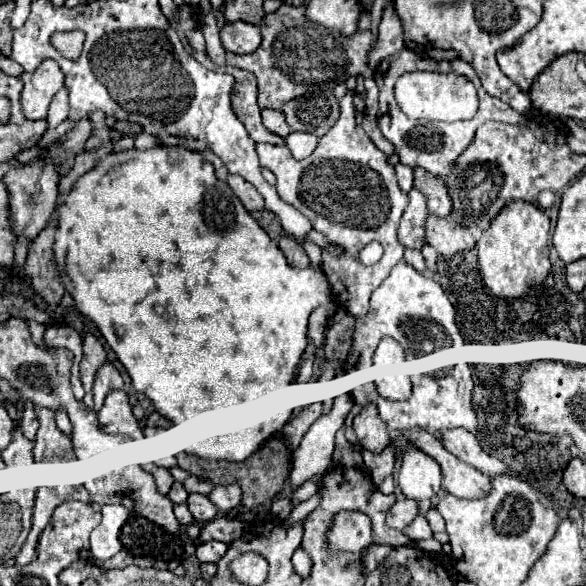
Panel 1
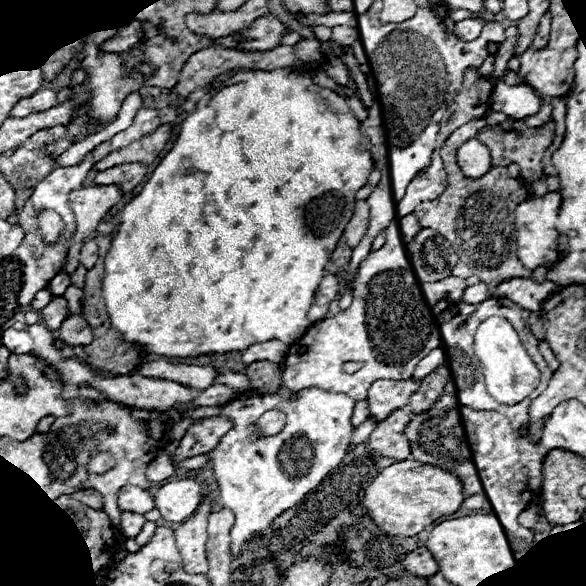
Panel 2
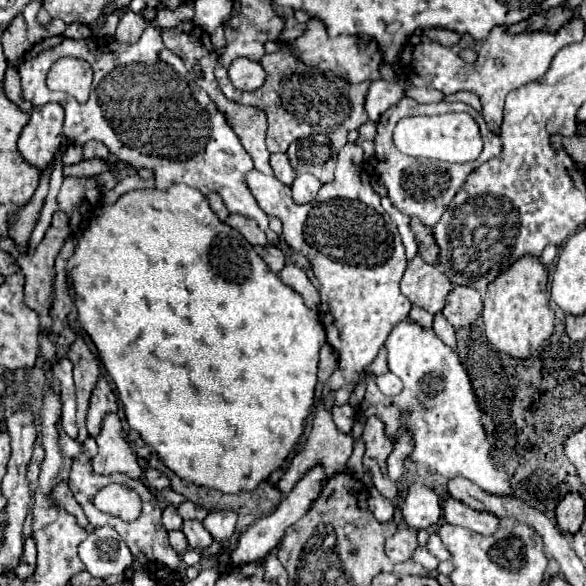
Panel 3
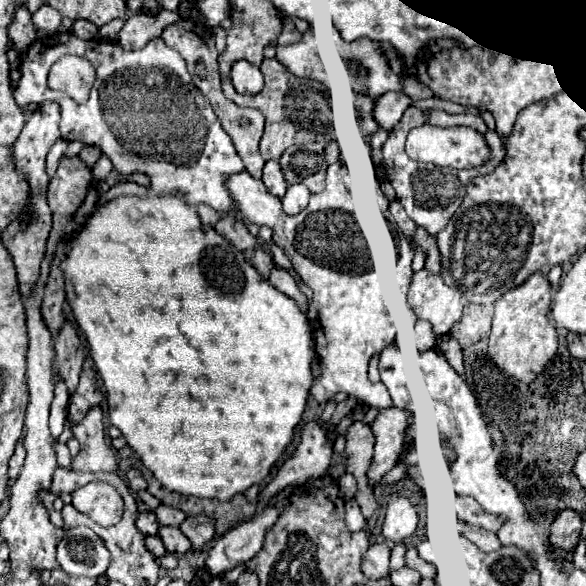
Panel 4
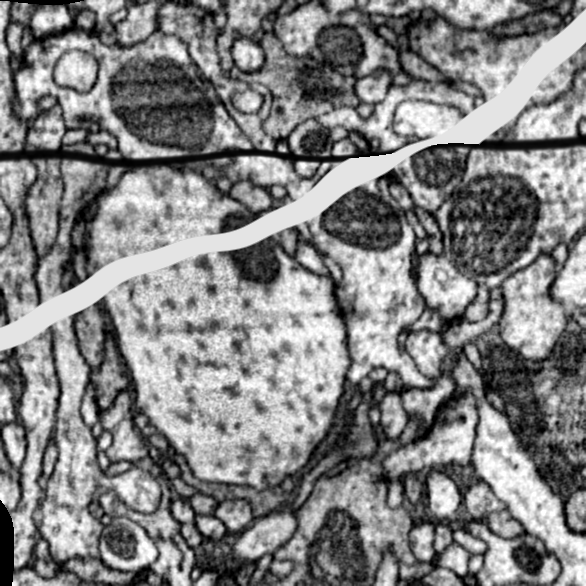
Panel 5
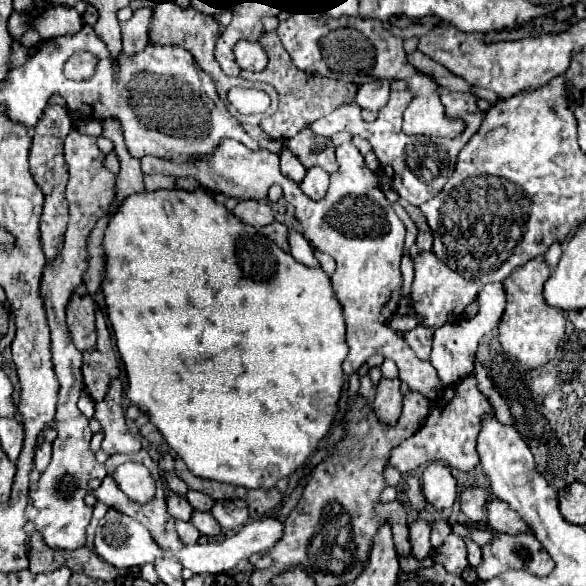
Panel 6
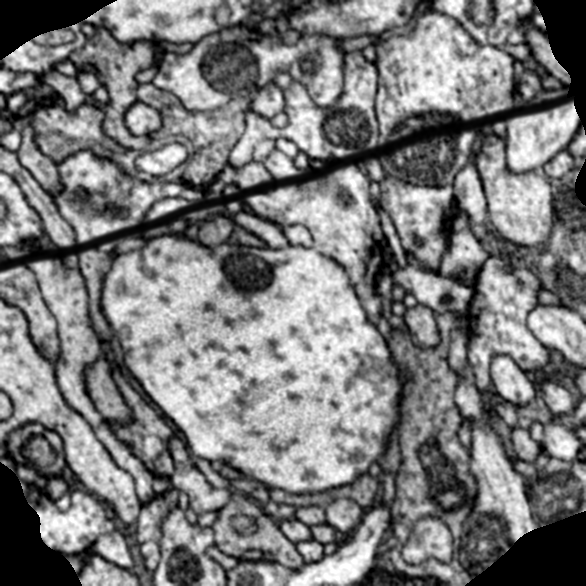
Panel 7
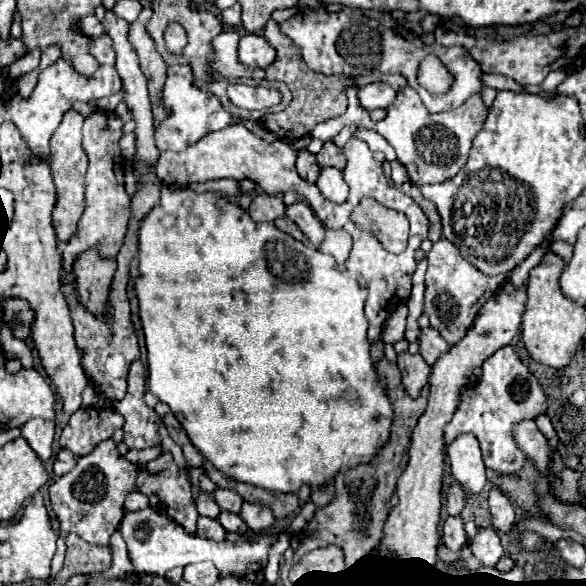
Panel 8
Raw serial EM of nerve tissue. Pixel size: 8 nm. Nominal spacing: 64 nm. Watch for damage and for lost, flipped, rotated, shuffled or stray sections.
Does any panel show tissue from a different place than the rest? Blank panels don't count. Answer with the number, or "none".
none

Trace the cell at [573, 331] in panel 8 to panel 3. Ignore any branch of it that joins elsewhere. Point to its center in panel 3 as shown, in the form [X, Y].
[517, 317]

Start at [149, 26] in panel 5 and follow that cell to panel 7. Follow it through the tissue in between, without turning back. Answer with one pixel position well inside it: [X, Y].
[43, 168]

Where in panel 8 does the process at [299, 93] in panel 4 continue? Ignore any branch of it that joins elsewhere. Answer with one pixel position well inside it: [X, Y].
[317, 98]

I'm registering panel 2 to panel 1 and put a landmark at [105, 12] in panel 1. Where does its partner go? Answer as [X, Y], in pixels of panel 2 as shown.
[442, 25]

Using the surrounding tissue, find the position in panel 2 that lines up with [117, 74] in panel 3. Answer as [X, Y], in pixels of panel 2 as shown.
[417, 41]

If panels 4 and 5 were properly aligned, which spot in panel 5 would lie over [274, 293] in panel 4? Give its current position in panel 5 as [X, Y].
[301, 275]

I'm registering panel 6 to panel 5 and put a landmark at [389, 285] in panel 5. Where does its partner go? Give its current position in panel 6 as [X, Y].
[383, 280]

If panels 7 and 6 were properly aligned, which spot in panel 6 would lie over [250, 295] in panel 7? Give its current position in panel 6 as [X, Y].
[252, 285]

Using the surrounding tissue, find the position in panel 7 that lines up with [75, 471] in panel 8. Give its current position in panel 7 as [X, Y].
[163, 560]

